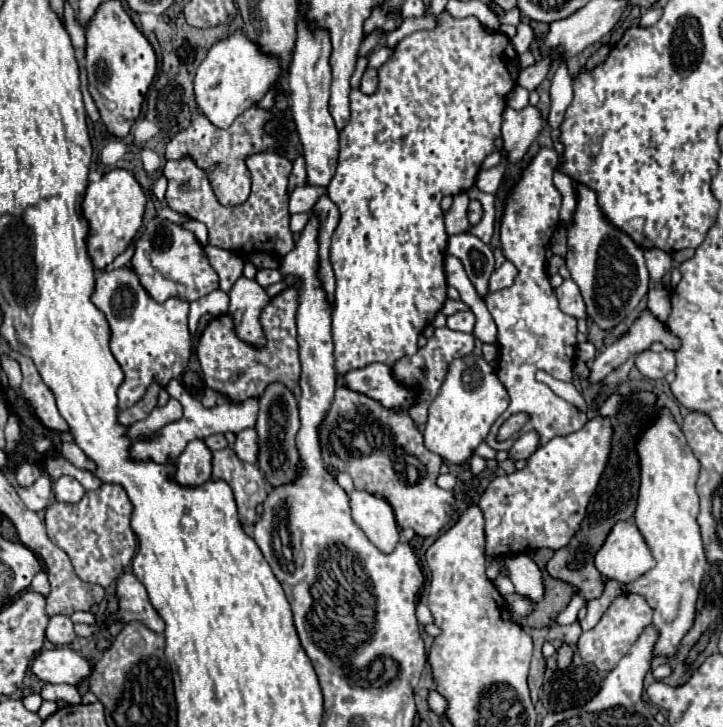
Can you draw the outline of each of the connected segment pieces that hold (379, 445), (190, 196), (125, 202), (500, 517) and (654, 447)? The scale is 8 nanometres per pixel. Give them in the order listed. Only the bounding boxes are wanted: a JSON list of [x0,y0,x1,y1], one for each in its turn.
[[319,375,455,537],[163,151,295,259],[81,169,145,269],[479,415,611,559],[629,407,707,657]]

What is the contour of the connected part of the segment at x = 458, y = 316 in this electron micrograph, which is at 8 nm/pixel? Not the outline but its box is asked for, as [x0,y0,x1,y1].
[447,311,475,333]

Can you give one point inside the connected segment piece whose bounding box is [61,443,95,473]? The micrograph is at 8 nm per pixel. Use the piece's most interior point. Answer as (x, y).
(71, 452)

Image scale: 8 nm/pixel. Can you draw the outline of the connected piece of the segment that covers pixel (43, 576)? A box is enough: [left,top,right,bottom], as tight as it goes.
[31,571,49,595]

